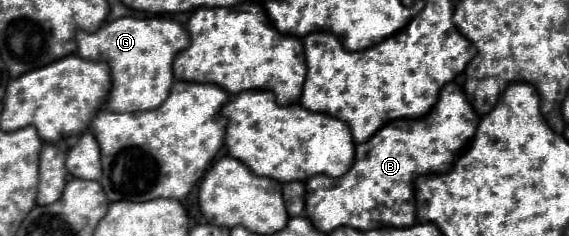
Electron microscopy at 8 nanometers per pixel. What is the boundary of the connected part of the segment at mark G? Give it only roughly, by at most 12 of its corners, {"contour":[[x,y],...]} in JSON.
{"contour":[[121,17],[77,33],[79,55],[111,67],[105,109],[157,109],[187,29]]}

